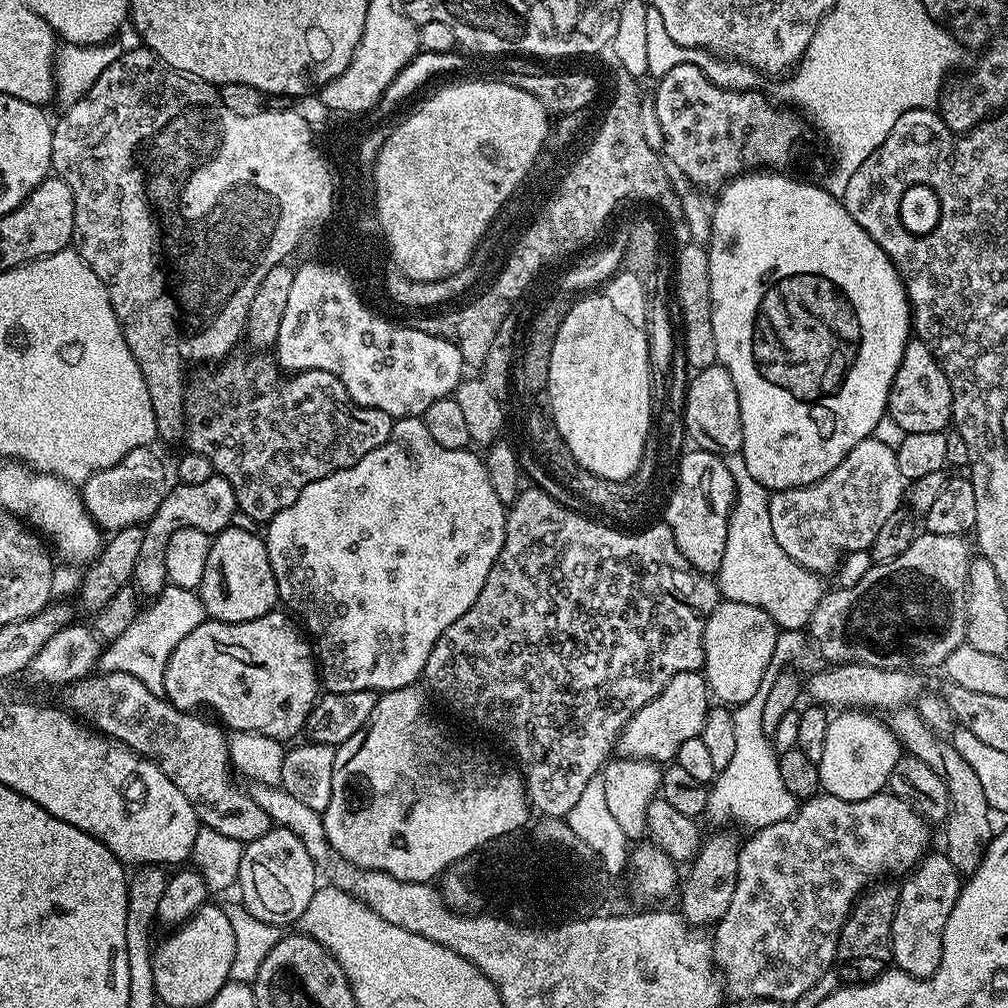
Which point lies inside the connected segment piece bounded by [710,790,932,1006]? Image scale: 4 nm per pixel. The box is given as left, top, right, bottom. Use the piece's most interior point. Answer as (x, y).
(798, 879)

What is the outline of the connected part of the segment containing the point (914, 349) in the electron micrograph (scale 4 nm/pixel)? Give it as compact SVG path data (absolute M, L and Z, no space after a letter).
M919 338L909 339L906 350L902 354L898 374L894 374L894 382L890 386L887 413L893 416L895 422L898 422L906 433L944 432L952 424L952 387L930 346Z

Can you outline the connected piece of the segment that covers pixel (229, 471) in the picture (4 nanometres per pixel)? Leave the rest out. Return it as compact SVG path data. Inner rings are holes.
M233 354L227 357L223 362L215 365L216 373L213 376L208 372L204 372L201 376L194 377L195 375L193 375L191 377L184 397L184 434L182 440L183 443L188 443L186 445L187 451L202 454L202 458L210 458L213 473L226 478L226 482L230 482L230 486L234 490L237 509L241 513L245 512L252 520L267 522L275 518L282 510L286 510L286 506L292 504L293 495L303 490L310 482L314 482L318 478L326 478L338 470L346 470L350 466L362 462L362 458L366 458L366 454L370 454L370 450L378 450L378 446L382 446L390 438L394 417L377 408L356 404L350 398L346 386L342 386L340 377L330 374L326 370L298 372L284 378L288 380L280 380L280 376L282 377L281 369L271 355L248 355L252 356L244 357Z

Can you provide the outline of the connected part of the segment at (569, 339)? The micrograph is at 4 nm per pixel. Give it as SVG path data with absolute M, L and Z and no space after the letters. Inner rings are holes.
M584 294L579 297L577 304L573 303L569 313L562 320L558 329L558 338L554 339L554 350L552 351L552 401L554 401L554 419L560 420L560 432L568 436L570 451L576 452L579 460L584 460L588 468L596 468L596 472L603 472L613 478L626 477L636 468L637 458L640 455L640 444L644 443L644 428L648 428L648 397L654 394L654 383L652 381L652 367L650 362L644 360L644 340L640 340L640 332L624 320L604 300L596 300L591 294Z

